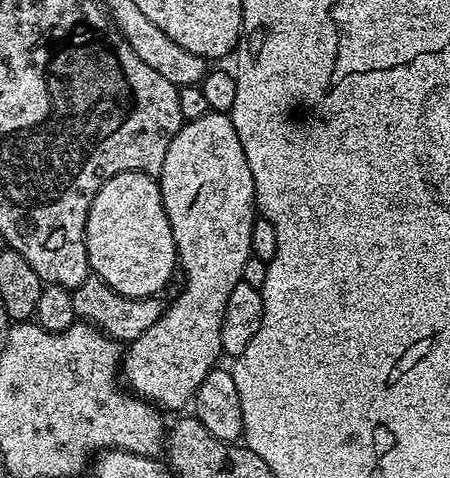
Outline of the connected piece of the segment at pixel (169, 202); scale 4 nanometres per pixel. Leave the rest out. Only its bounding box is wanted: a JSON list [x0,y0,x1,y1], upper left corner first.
[120,111,256,412]

